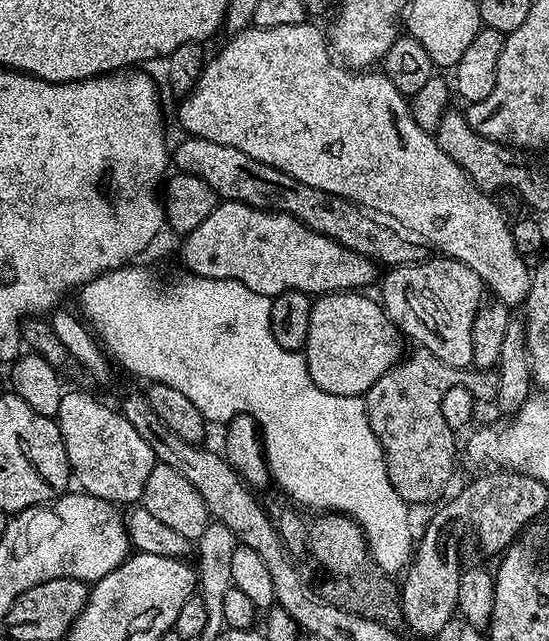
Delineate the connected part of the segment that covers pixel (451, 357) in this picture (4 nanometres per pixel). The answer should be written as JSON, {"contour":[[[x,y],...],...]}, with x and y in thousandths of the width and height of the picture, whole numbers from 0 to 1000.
{"contour":[[[814,402],[780,404],[709,417],[689,443],[690,466],[703,491],[738,526],[752,524],[760,538],[789,549],[805,565],[840,577],[851,576],[860,566],[856,513],[885,456],[882,441],[856,415],[842,409]]]}

